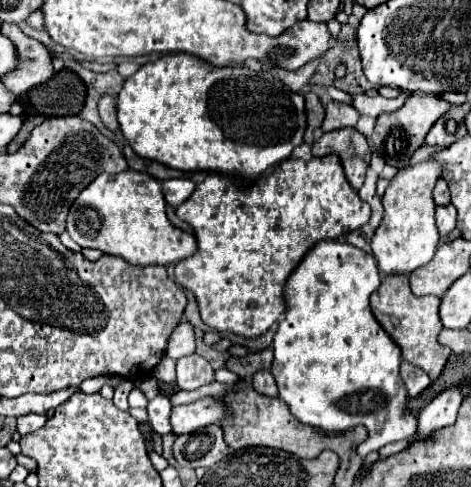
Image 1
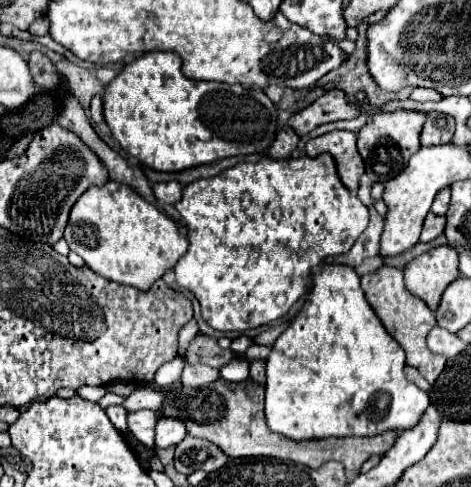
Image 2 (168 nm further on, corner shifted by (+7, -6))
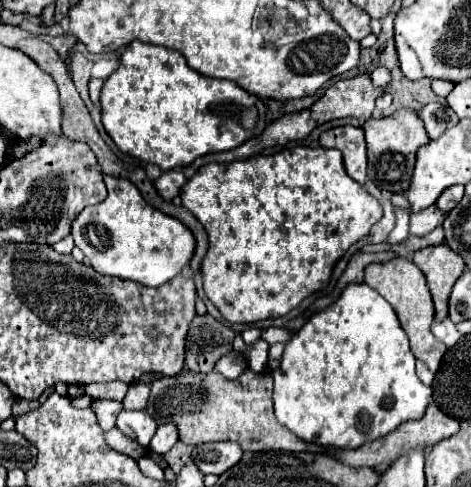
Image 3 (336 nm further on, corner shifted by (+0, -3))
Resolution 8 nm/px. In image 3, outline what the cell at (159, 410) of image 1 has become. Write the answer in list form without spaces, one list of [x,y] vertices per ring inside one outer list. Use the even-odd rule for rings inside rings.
[[[137,410],[137,412],[121,412],[117,416],[115,426],[129,438],[133,438],[139,446],[147,448],[147,444],[151,442],[151,436],[155,434],[155,420],[151,420],[151,416],[147,416],[147,412]]]

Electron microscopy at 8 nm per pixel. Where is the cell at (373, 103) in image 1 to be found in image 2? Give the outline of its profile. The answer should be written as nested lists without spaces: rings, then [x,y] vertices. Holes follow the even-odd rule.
[[[416,87],[412,91],[410,99],[412,101],[418,101],[418,103],[426,103],[426,101],[440,101],[442,95],[438,91],[434,91],[434,89],[420,89],[420,87]]]

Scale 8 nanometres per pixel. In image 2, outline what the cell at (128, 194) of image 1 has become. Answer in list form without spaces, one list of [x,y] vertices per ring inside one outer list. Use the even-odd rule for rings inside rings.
[[[116,181],[90,187],[74,203],[64,239],[70,251],[78,253],[98,275],[136,289],[148,289],[166,271],[174,269],[178,259],[188,251],[188,239],[178,231],[174,221],[144,201],[130,185]]]

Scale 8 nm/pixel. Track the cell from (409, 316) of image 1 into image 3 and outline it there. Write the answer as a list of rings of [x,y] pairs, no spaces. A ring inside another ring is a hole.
[[[399,256],[389,262],[375,262],[365,266],[365,284],[371,286],[375,292],[379,292],[393,306],[401,322],[401,328],[409,336],[411,352],[415,354],[415,358],[423,360],[431,372],[437,372],[447,346],[443,346],[439,340],[435,340],[435,336],[431,336],[431,324],[433,324],[435,312],[433,312],[433,300],[431,300],[423,272],[413,264],[411,258]]]

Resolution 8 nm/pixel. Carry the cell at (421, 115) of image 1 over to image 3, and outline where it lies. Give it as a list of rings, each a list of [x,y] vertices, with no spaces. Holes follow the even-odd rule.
[[[399,110],[393,116],[385,116],[381,120],[369,118],[363,126],[365,138],[367,138],[367,158],[369,158],[369,180],[375,182],[381,190],[393,192],[393,194],[405,194],[413,168],[415,168],[415,154],[417,150],[429,142],[429,136],[423,128],[423,122],[419,120],[415,110]]]

